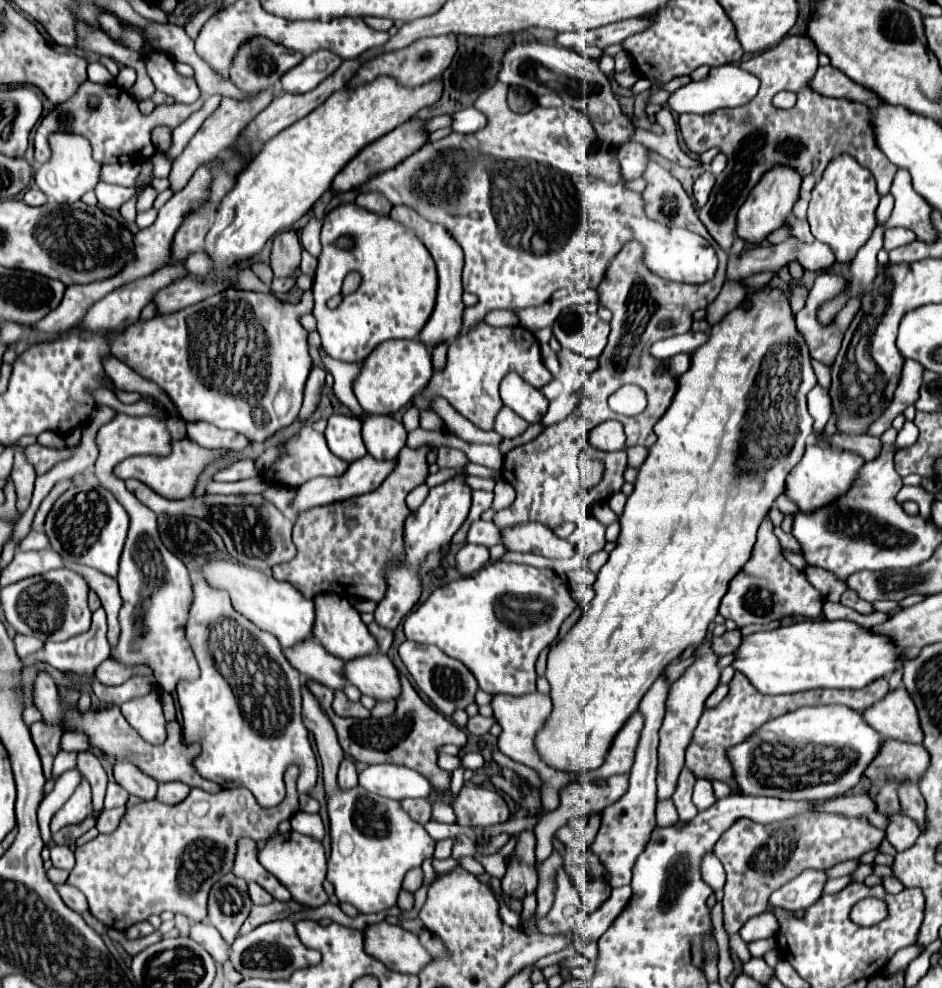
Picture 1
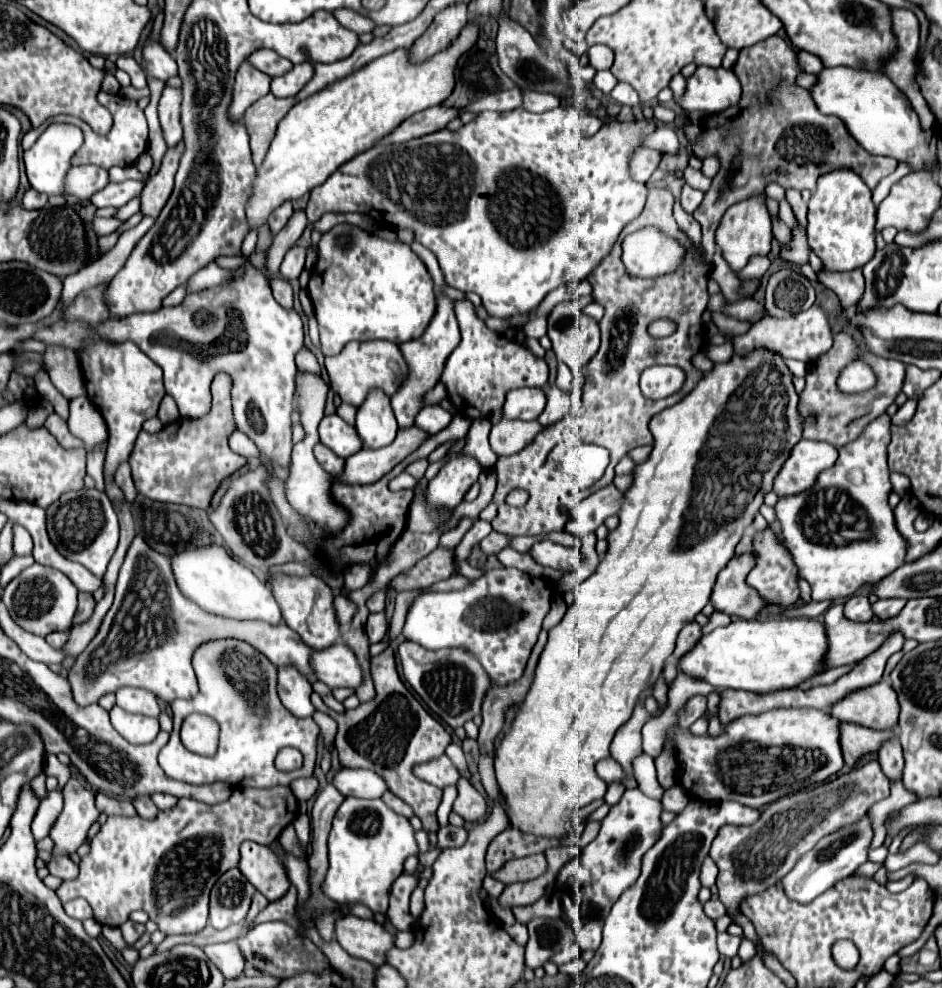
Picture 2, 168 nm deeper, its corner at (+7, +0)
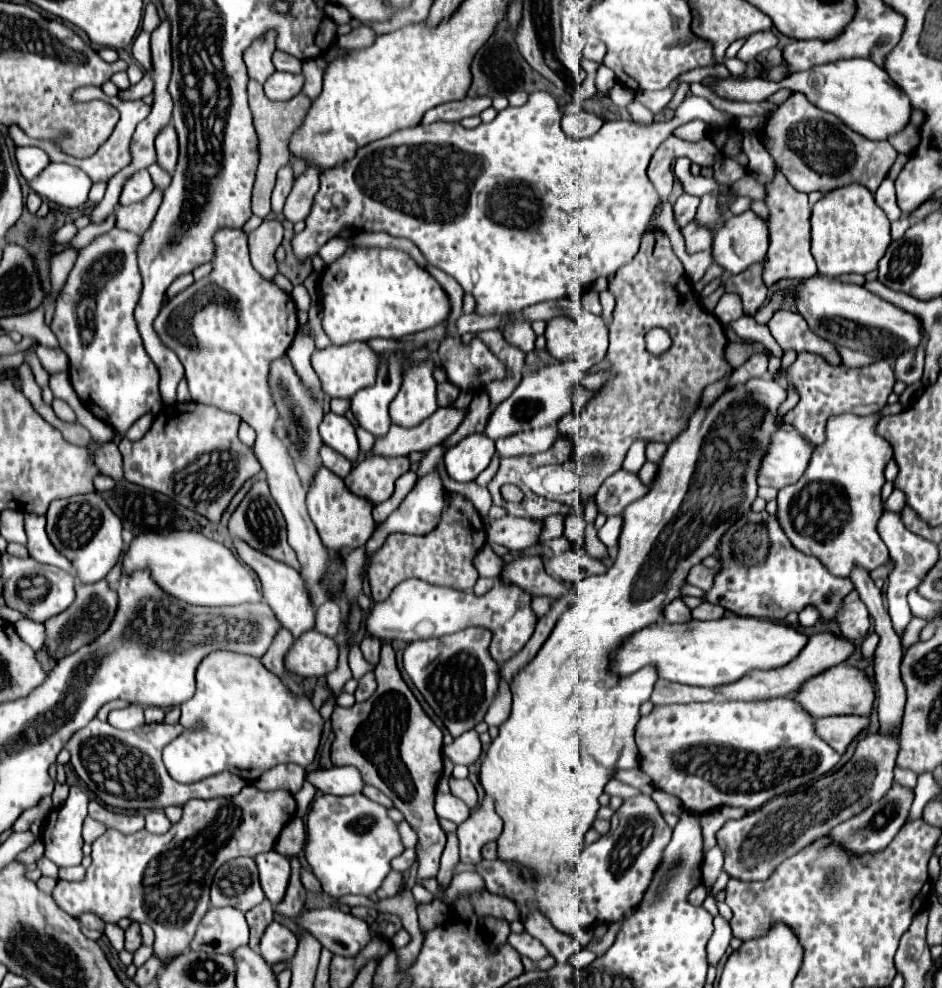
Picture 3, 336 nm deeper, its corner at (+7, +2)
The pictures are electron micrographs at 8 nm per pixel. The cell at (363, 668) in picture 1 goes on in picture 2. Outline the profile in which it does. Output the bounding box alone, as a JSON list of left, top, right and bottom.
[310,642,362,688]

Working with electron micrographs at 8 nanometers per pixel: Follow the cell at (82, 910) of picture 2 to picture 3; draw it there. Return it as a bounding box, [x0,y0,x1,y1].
[78,912,104,930]

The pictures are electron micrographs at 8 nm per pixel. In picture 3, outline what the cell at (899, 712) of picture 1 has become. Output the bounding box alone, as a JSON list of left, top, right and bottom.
[796,666,876,718]

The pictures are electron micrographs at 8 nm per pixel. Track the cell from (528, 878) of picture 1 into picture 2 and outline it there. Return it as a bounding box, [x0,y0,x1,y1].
[478,630,548,752]

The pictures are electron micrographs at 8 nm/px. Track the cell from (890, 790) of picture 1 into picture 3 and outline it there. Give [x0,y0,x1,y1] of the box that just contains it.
[716,734,898,882]

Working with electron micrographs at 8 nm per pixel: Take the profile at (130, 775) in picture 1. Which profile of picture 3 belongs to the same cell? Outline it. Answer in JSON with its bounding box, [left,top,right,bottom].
[146,810,170,834]

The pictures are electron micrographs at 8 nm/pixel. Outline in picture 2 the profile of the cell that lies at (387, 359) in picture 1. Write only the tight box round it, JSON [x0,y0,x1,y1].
[324,340,408,406]

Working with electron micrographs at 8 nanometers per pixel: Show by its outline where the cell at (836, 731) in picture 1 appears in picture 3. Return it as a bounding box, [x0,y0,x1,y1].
[636,698,840,812]

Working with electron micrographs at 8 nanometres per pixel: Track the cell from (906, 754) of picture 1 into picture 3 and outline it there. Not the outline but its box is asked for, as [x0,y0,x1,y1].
[816,716,870,754]

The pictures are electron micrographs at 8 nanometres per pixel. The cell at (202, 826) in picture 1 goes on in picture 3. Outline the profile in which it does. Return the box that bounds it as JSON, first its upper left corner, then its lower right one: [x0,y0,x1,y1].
[52,784,296,960]

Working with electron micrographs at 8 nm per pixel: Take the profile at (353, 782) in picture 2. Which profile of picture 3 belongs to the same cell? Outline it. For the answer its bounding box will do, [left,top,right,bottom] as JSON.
[306,766,366,794]

